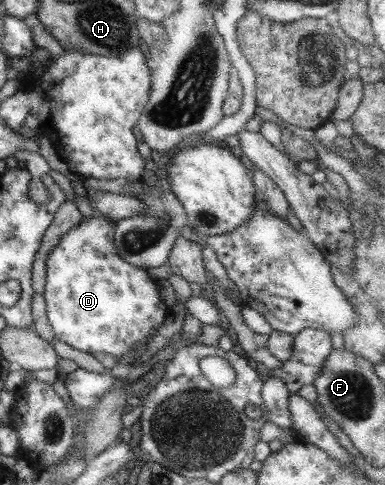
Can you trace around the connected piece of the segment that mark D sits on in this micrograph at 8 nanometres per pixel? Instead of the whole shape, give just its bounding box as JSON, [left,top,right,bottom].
[44,214,170,359]

